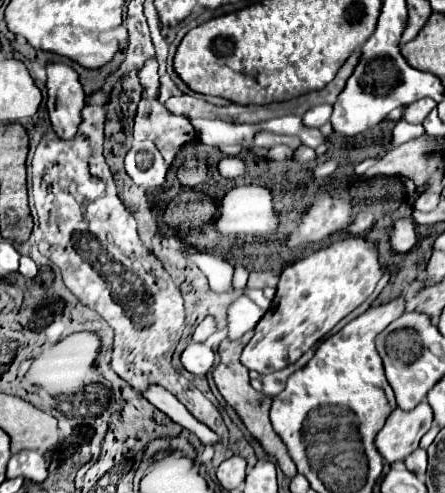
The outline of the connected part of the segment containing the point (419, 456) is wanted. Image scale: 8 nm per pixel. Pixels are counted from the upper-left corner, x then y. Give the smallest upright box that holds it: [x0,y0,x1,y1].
[405,448,427,476]

